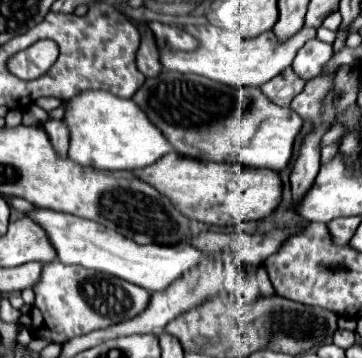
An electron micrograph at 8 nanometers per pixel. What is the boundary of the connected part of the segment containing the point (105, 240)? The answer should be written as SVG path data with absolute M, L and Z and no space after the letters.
M30 210L24 212L26 218L36 222L44 232L48 234L50 244L54 246L58 260L62 264L76 264L84 266L90 270L100 270L112 276L118 276L122 280L128 280L136 286L146 288L148 292L154 290L164 290L170 284L174 284L184 272L200 266L202 262L210 262L212 256L200 252L192 244L174 244L174 246L158 246L158 244L148 244L140 246L134 240L128 240L126 236L120 236L120 232L112 232L104 228L102 224L96 224L92 220L84 220L80 216L64 214L64 212L54 212L54 210Z

